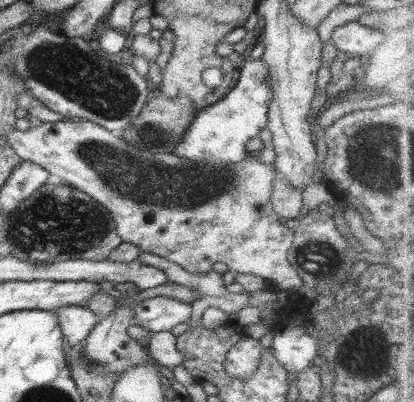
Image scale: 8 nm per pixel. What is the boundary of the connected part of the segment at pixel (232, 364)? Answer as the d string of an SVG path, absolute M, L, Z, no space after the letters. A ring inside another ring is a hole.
M247 337L238 340L226 352L223 361L226 374L232 378L250 376L258 368L263 351L258 340Z

